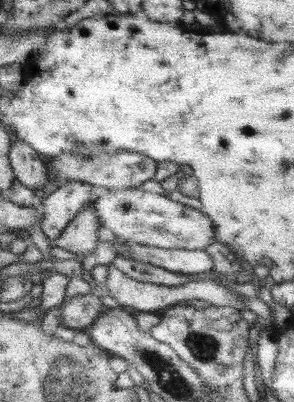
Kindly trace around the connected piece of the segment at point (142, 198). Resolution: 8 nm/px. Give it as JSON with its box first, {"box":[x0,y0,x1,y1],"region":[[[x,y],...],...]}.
{"box":[92,188,216,250],"region":[[[112,188],[102,190],[92,201],[101,216],[103,226],[111,228],[116,236],[130,243],[205,250],[214,243],[216,225],[212,218],[200,209],[192,208],[156,192],[136,188]]]}

